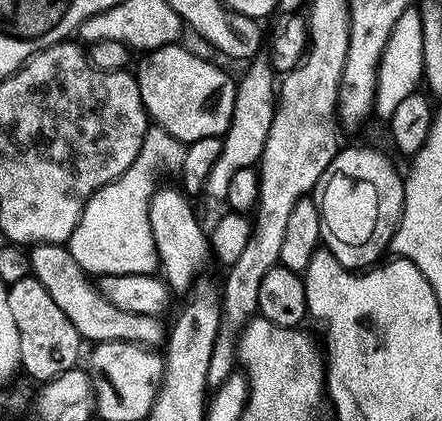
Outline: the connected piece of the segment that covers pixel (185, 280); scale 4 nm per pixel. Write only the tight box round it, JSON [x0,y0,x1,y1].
[149,188,209,290]

